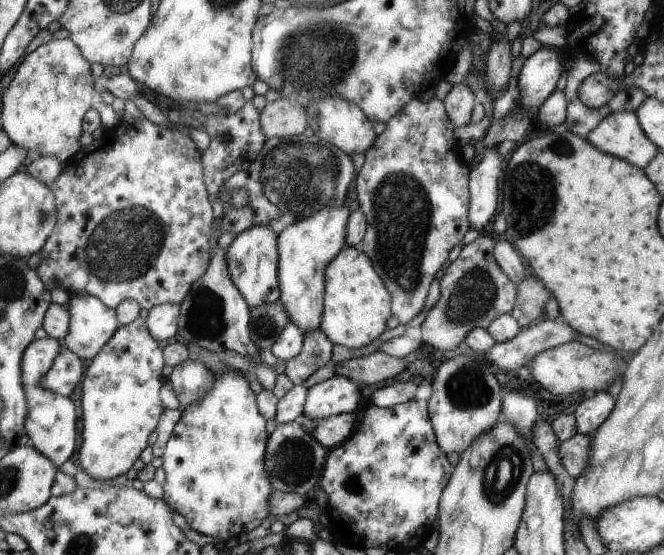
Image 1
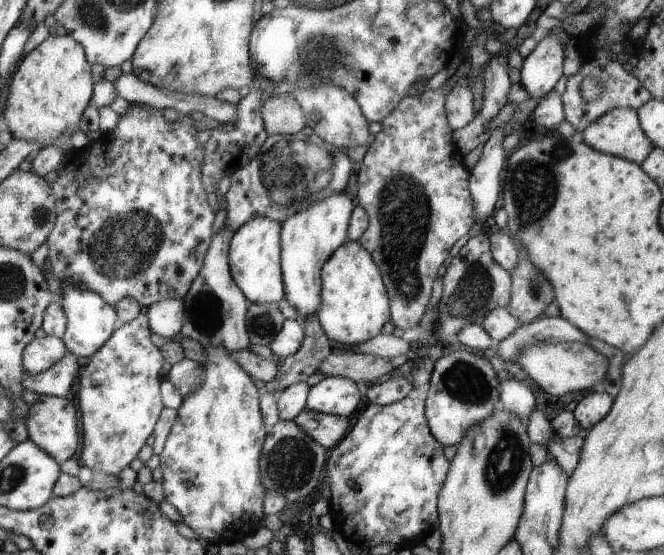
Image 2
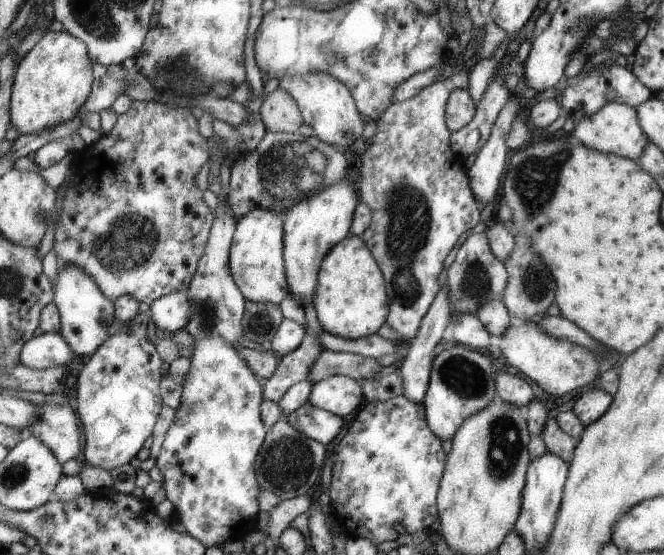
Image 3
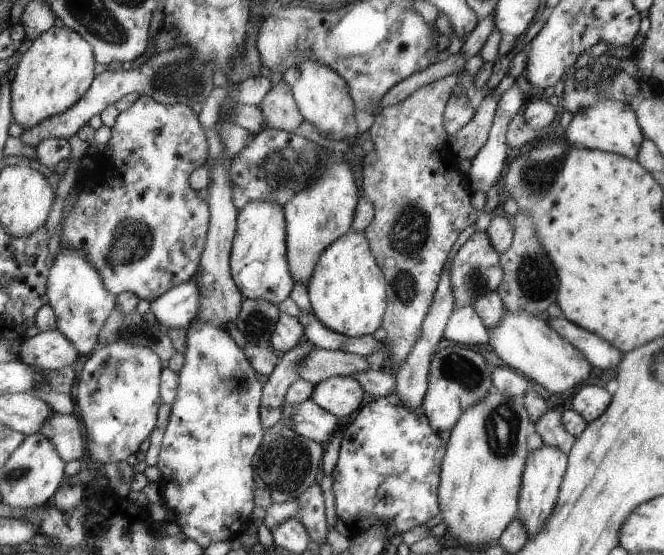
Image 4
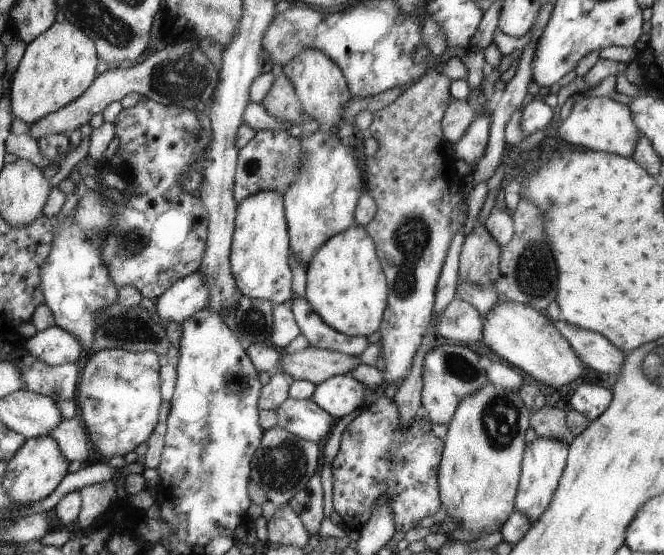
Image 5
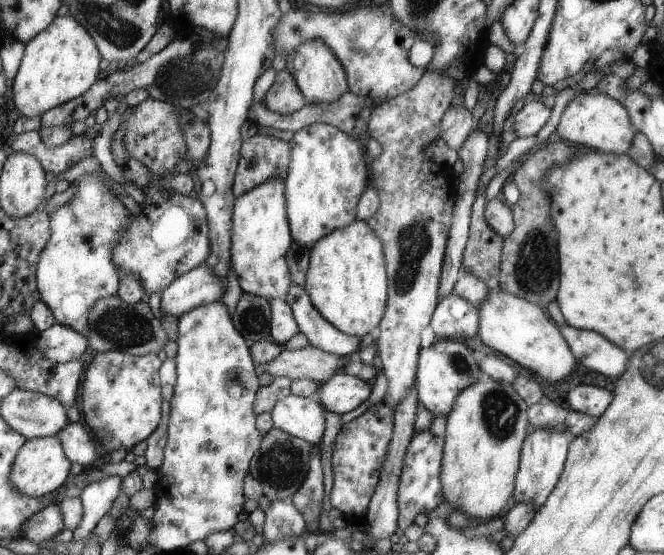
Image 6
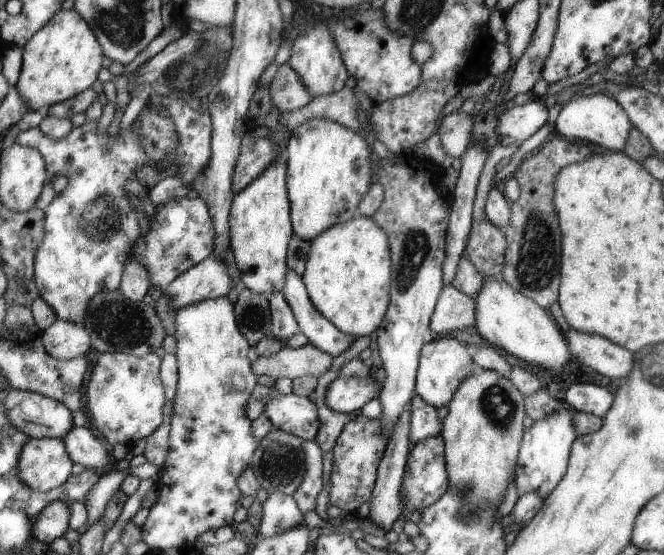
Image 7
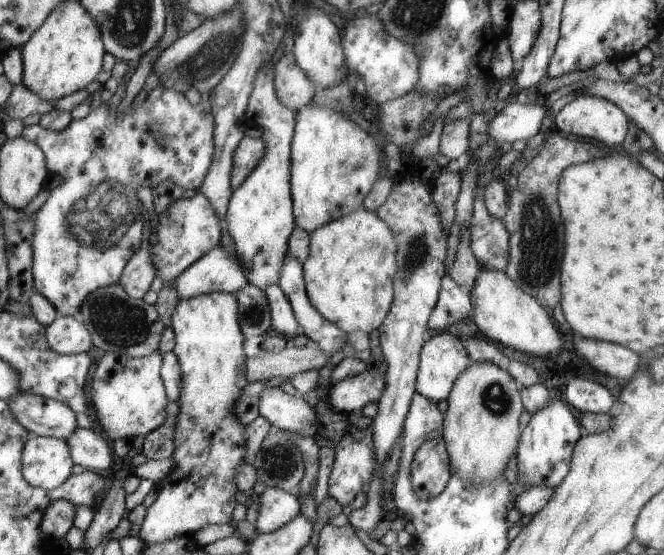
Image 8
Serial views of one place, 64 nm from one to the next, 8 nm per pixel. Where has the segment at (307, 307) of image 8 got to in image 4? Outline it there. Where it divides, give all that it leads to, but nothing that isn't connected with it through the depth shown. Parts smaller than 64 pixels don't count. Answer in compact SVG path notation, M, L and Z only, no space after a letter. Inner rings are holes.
M301 310L298 320L304 327L307 340L318 349L344 351L366 358L372 352L386 349L385 342L377 340L374 336L352 338L326 328L313 312L305 313Z

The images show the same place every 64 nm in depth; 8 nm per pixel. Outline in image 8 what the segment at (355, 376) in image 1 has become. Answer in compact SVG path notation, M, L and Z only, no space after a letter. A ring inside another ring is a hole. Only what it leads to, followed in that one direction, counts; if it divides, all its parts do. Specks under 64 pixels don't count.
M289 343L278 352L258 350L246 362L246 372L250 382L273 376L290 379L306 371L320 371L330 358L320 347L296 347Z

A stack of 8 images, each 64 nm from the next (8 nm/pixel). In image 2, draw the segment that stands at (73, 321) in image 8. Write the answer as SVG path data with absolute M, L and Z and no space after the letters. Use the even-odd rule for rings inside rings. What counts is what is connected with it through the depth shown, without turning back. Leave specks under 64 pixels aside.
M52 335L34 338L23 350L23 370L25 376L48 371L58 359L68 352L65 340Z

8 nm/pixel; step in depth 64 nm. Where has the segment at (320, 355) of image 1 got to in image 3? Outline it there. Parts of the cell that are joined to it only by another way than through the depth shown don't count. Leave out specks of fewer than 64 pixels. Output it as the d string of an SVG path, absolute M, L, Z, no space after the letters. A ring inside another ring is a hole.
M300 302L305 311L307 327L300 346L279 359L274 374L264 386L264 398L278 402L290 385L306 381L315 360L326 348L320 342L319 333L323 330L313 303Z

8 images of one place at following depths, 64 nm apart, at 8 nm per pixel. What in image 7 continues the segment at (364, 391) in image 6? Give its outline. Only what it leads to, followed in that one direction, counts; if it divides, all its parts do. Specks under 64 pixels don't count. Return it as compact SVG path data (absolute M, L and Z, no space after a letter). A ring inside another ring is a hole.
M338 375L325 390L325 399L330 409L340 414L350 414L361 409L366 402L378 398L378 386L374 375L347 377Z

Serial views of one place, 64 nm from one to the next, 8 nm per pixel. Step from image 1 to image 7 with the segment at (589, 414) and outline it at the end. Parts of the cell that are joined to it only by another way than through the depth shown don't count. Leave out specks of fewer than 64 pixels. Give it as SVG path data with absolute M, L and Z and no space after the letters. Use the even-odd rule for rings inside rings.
M576 382L568 387L564 403L574 408L575 411L603 417L613 406L612 398L614 396L606 388L600 388L596 384Z

